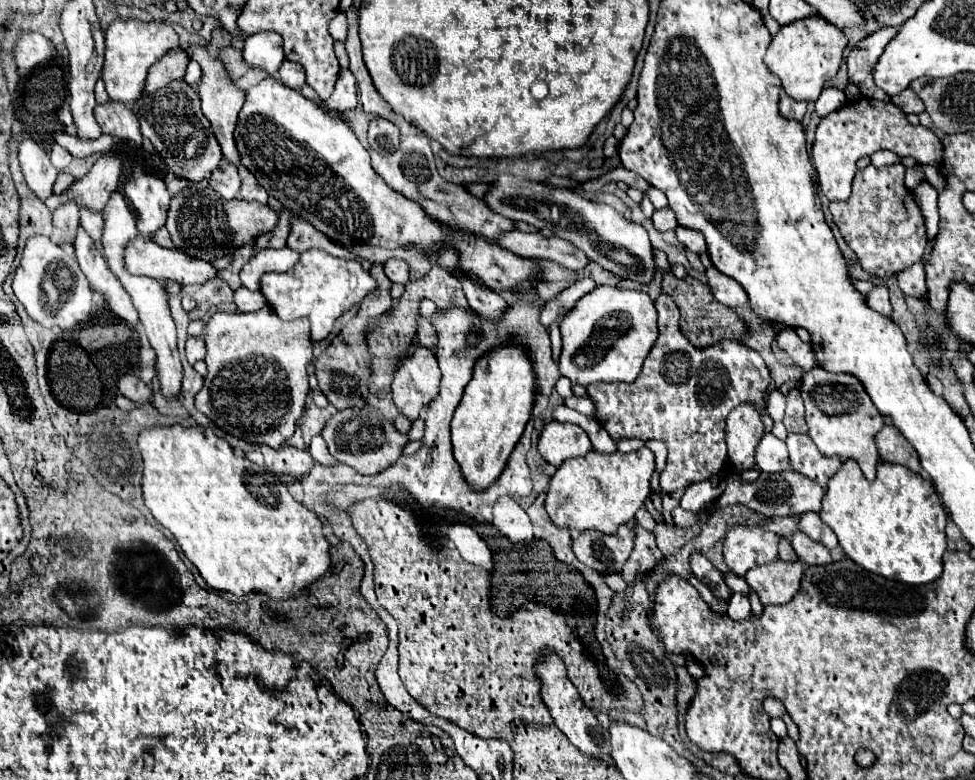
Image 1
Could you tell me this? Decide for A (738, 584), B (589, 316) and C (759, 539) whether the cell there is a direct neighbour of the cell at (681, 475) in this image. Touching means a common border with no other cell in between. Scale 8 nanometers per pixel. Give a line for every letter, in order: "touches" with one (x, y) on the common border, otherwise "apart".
A: apart
B: touches (643, 360)
C: apart

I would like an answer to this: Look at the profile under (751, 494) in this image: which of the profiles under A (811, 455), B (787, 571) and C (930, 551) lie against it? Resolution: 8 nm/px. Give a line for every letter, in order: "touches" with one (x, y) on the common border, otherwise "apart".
A: touches (807, 477)
B: apart
C: touches (822, 499)

